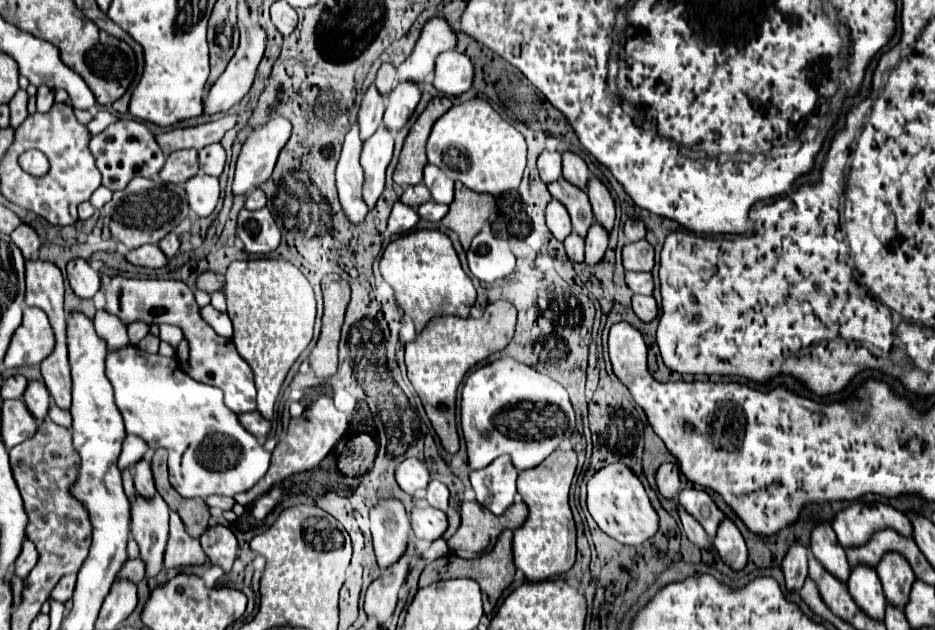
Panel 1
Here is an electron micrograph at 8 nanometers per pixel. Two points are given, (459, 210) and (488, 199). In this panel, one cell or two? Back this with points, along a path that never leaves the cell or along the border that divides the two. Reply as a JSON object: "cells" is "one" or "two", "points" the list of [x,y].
{"cells":"one","points":[[473,208]]}

